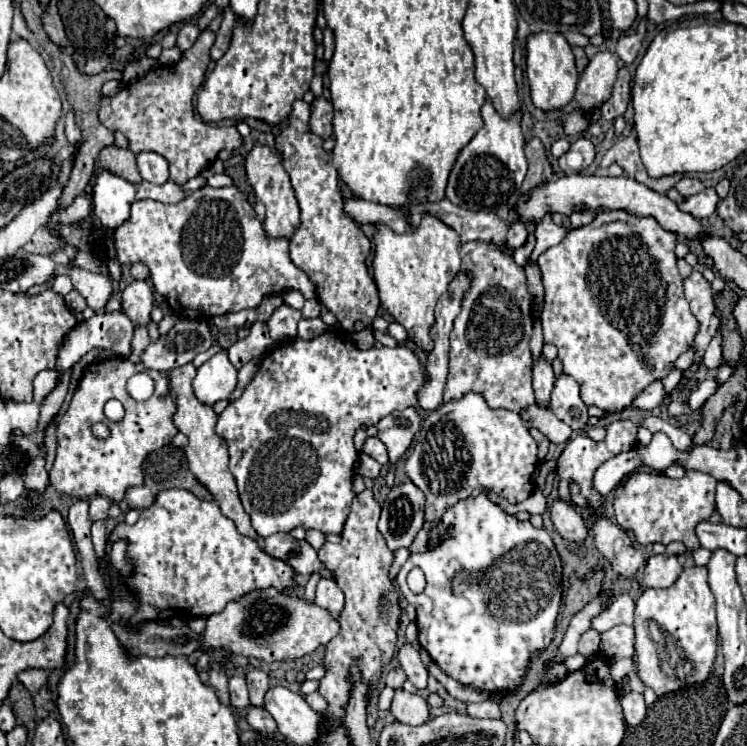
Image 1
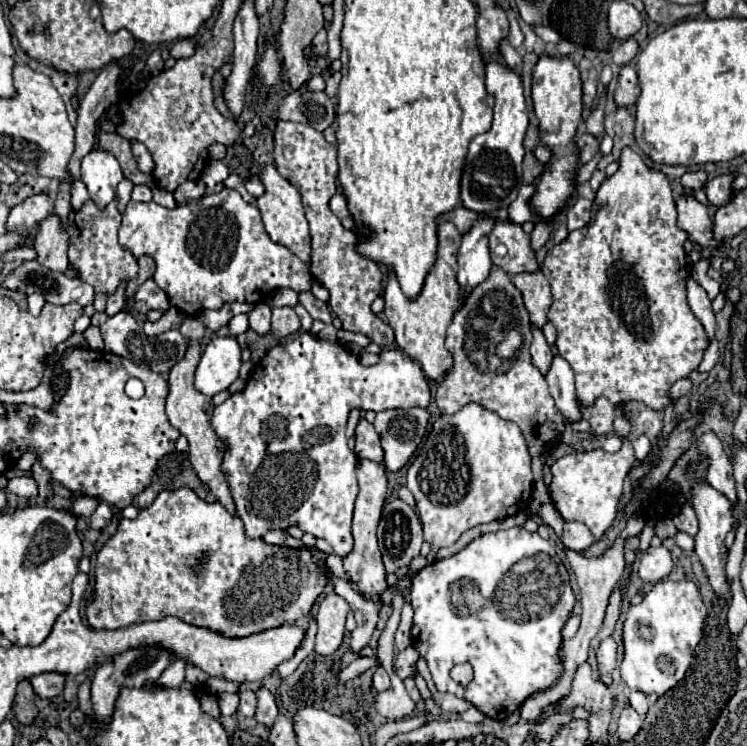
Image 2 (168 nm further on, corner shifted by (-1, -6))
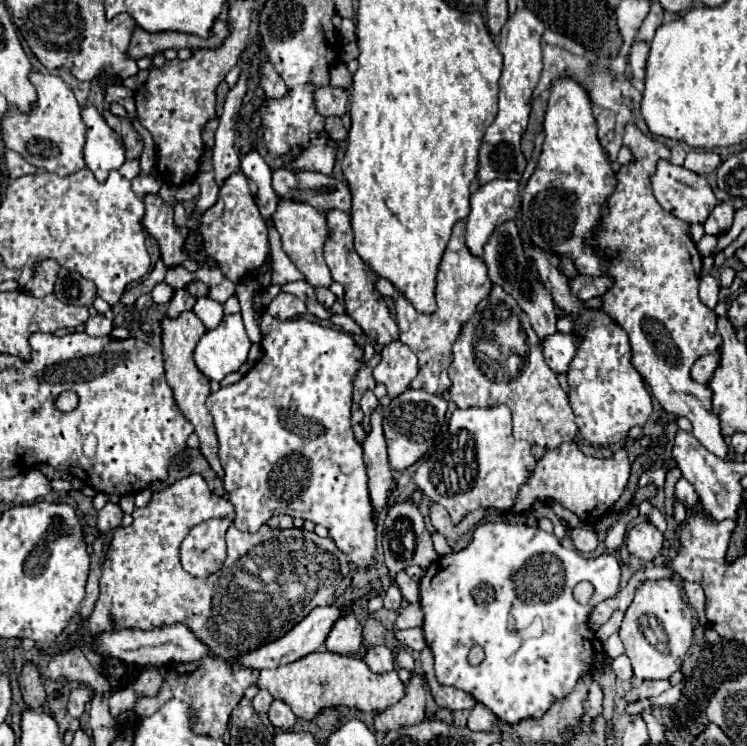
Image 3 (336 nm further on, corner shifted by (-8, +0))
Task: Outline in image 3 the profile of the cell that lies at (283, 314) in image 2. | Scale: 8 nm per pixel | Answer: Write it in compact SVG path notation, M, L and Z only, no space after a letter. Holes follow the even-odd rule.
M280 292L266 310L278 320L290 320L306 314L304 302L300 302L300 298L296 298L294 294L284 294L284 292Z

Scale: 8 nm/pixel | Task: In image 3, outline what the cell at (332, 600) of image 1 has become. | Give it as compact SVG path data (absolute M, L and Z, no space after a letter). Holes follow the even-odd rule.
M344 606L344 616L332 626L328 638L326 638L326 648L336 654L344 656L358 656L364 644L362 638L362 624L354 618L354 612L350 606Z

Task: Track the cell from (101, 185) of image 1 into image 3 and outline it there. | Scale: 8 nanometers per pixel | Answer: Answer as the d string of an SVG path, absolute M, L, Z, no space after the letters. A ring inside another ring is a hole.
M94 106L82 108L82 120L86 124L86 166L100 182L104 182L108 172L118 170L126 160L122 138L104 122L102 114Z

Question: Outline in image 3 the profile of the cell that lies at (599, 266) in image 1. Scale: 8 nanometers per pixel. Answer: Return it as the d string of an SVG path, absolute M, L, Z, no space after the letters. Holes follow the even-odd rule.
M628 122L626 124L626 134L624 134L624 144L632 150L634 162L628 166L622 166L618 170L618 184L614 194L608 198L610 214L602 218L600 232L594 234L590 244L598 254L604 254L610 258L610 268L608 274L614 278L614 286L602 296L604 306L602 310L610 314L626 332L632 344L632 364L640 372L640 376L650 384L650 390L654 398L662 404L662 408L670 414L684 416L692 422L692 432L694 436L716 456L730 460L730 448L726 440L720 434L720 420L712 412L710 406L710 390L704 384L698 384L690 376L692 364L708 354L714 352L722 340L720 332L716 328L716 316L714 312L704 306L698 298L698 282L700 282L700 268L702 268L702 256L696 250L696 244L692 242L688 234L688 224L680 222L674 214L668 214L654 198L652 186L650 186L650 176L656 170L656 162L660 158L670 160L670 150L666 144L644 136L636 124Z

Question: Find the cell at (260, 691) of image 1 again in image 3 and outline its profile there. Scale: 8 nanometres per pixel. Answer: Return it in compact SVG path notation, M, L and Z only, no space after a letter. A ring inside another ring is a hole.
M274 700L274 702L272 702L272 706L270 706L270 710L268 710L268 718L270 718L270 722L272 722L276 728L280 728L280 730L290 730L290 728L294 728L294 724L296 724L294 712L292 712L290 706L284 704L282 700Z

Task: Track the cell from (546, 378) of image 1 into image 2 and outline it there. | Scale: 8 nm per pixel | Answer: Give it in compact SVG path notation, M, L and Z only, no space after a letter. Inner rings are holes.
M533 328L533 344L531 344L531 358L533 358L533 366L545 376L545 372L549 372L549 364L553 362L553 354L549 344L543 338L543 332L539 328Z

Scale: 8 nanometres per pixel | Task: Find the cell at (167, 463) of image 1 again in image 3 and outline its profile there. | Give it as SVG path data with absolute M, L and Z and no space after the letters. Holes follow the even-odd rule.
M186 448L182 454L178 454L172 464L170 464L170 474L168 474L168 480L166 484L172 484L184 476L190 476L190 474L200 474L206 478L210 490L218 496L224 496L224 486L218 478L218 474L210 468L208 460L202 456L200 450L192 450L192 448Z

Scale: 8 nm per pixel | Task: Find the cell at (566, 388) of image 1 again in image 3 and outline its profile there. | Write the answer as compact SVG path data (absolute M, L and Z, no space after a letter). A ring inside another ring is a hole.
M554 332L544 342L544 360L554 372L566 372L574 354L576 354L576 338L572 334Z

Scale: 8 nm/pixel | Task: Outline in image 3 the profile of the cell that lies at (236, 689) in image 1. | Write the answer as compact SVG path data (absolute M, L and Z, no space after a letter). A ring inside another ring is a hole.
M260 690L260 692L254 696L254 700L252 700L254 710L256 710L258 714L268 712L268 706L270 706L272 702L274 702L274 698L272 698L272 694L270 694L268 690Z

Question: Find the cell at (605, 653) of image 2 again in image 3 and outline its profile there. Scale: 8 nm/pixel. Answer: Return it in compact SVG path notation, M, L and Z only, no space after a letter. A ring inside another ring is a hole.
M618 656L616 660L612 660L612 670L616 674L618 680L626 682L632 678L632 664L630 664L630 658L628 656Z

